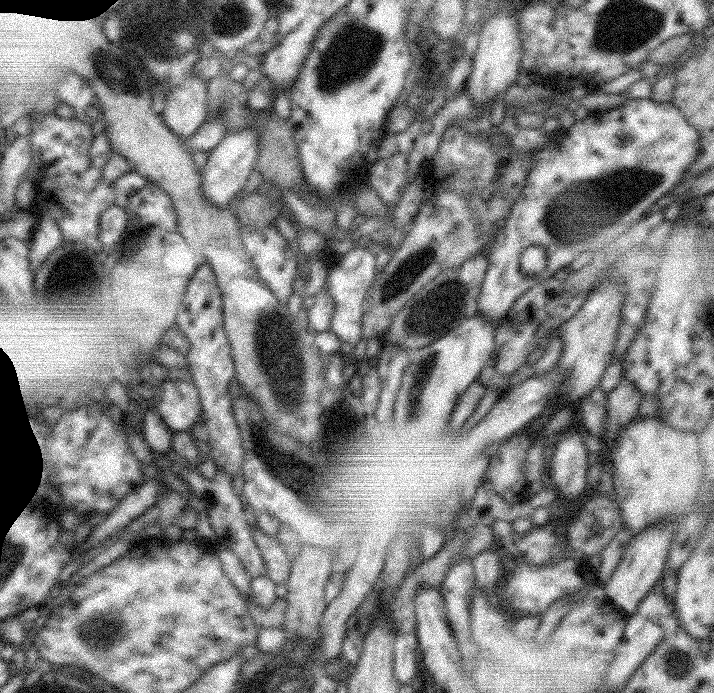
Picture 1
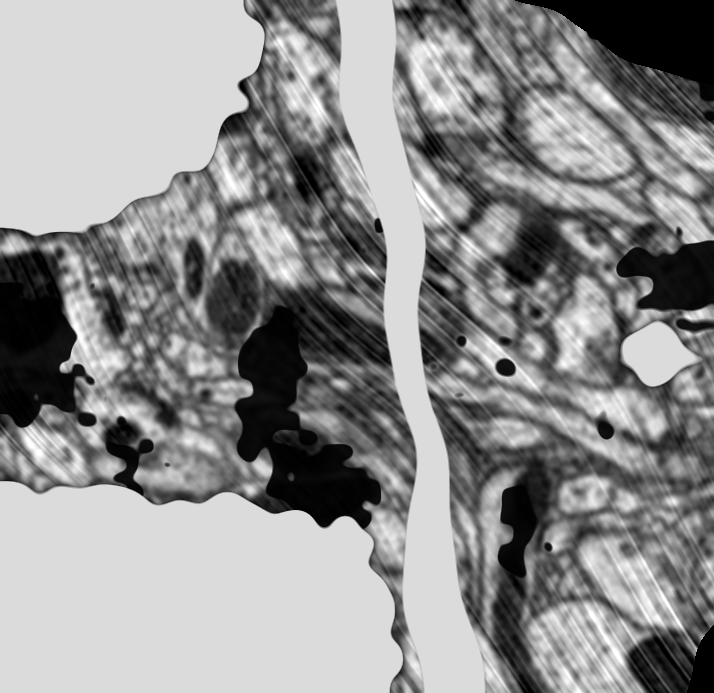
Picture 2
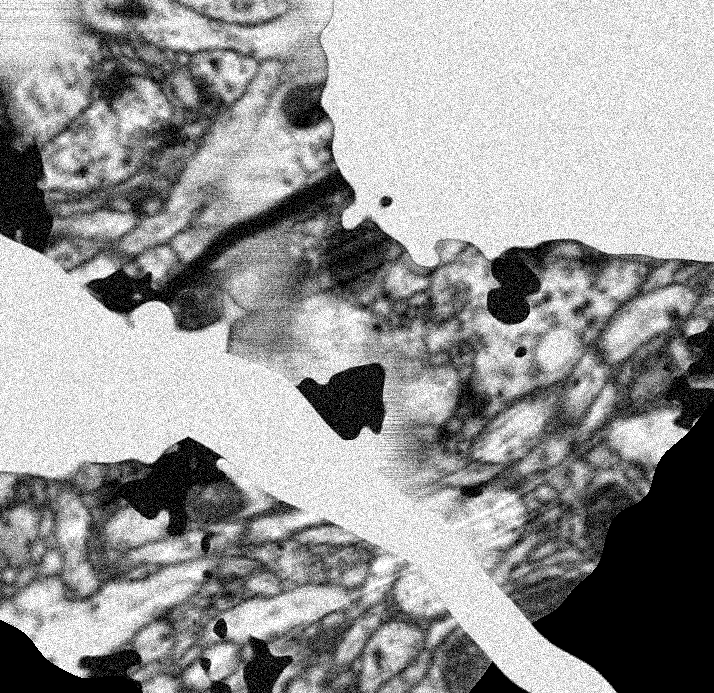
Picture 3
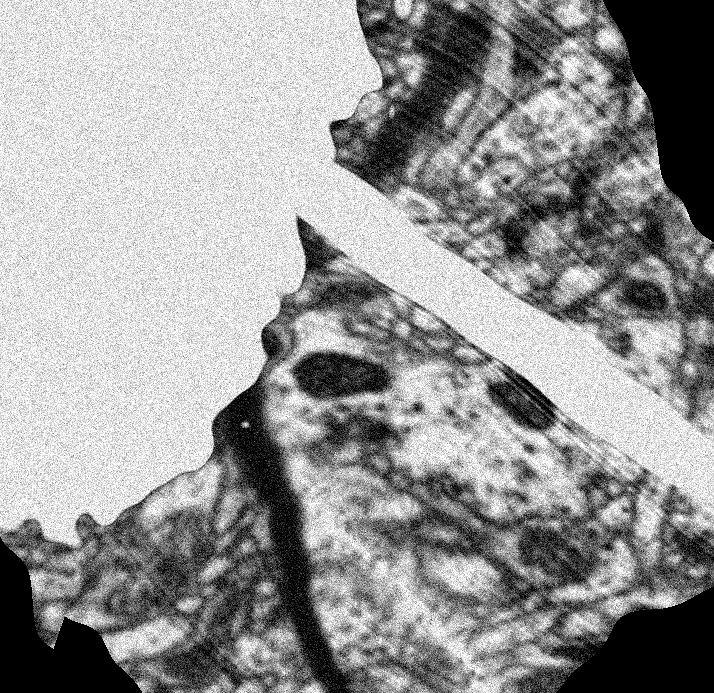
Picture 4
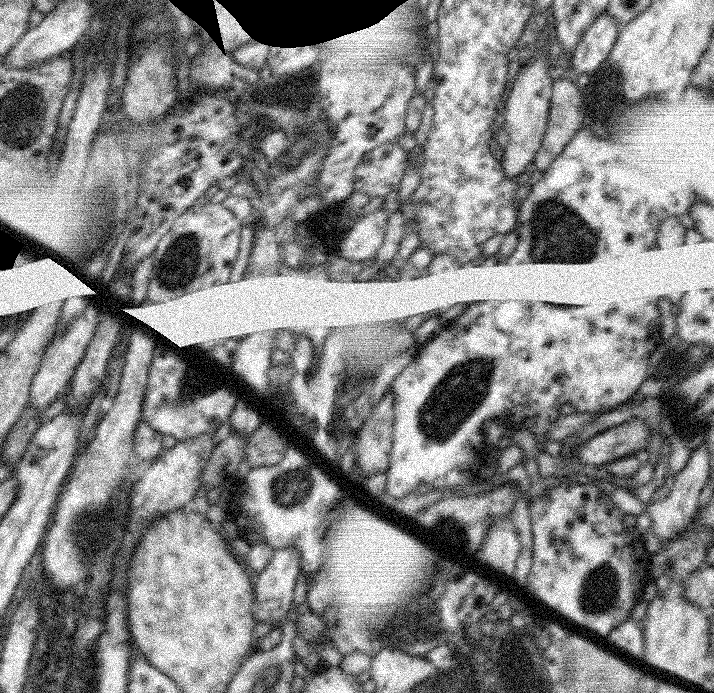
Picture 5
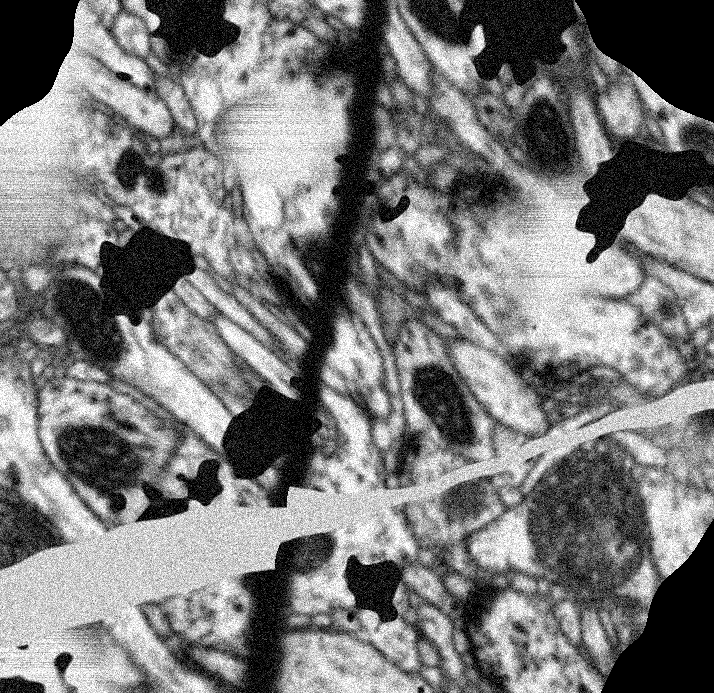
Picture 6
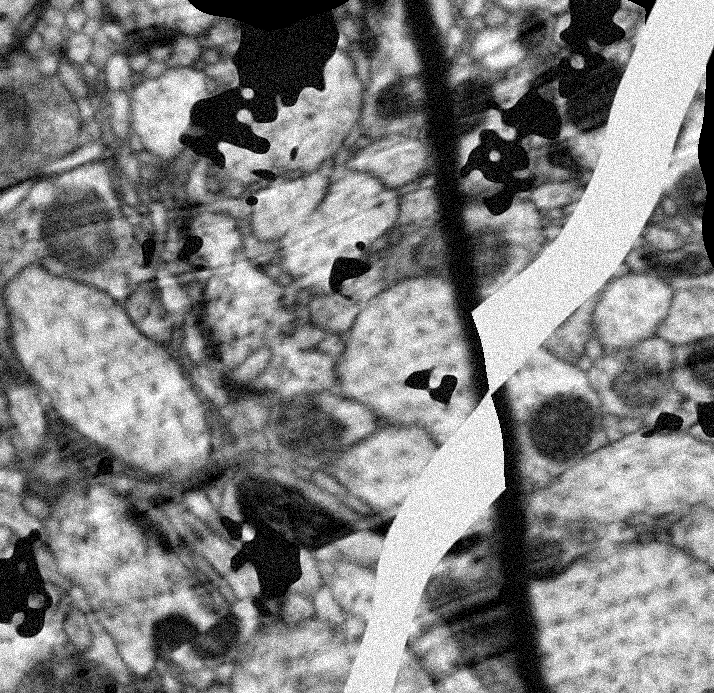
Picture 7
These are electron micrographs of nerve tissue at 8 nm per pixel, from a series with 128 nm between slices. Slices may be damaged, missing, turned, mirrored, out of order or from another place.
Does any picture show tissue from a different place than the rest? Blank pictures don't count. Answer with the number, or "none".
7

